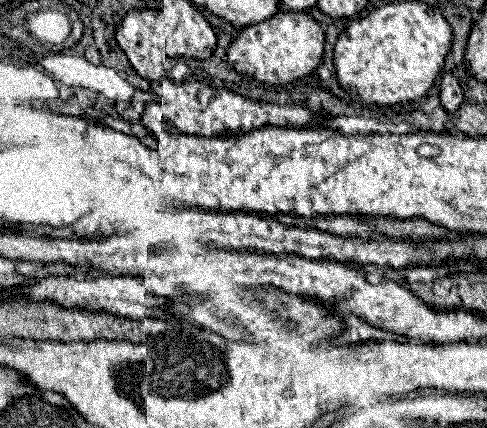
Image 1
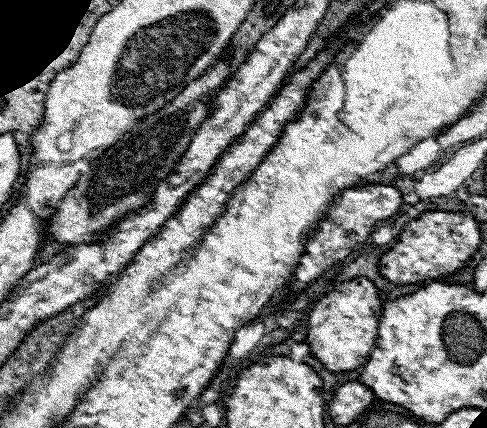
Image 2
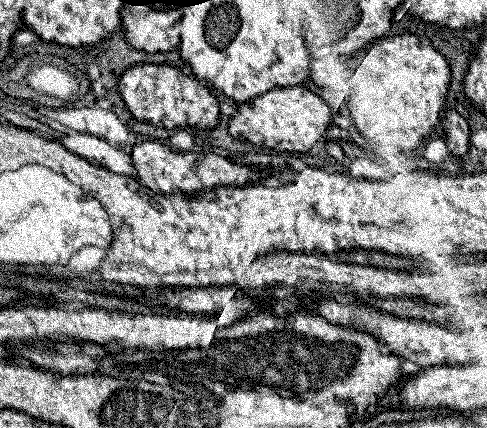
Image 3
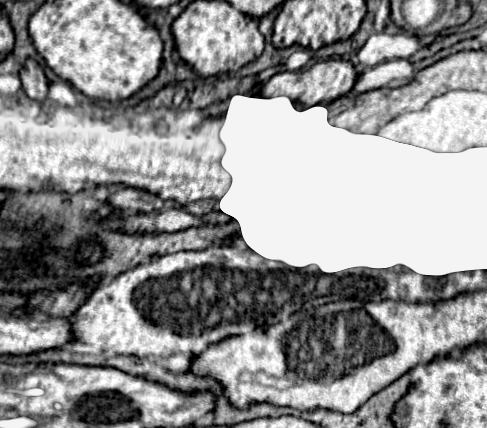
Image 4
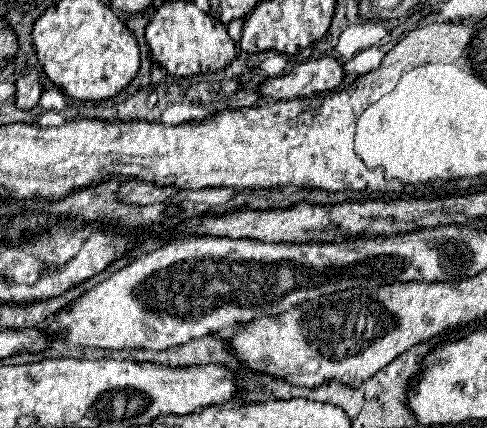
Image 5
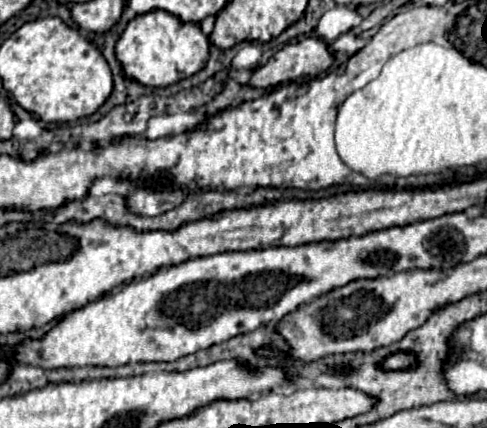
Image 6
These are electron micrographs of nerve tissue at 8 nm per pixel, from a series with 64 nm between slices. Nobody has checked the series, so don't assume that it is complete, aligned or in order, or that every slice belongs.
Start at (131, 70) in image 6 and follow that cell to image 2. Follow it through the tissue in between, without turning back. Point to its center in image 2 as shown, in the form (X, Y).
(342, 334)

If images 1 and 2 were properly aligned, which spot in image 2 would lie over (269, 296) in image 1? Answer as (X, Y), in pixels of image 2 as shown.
(136, 190)

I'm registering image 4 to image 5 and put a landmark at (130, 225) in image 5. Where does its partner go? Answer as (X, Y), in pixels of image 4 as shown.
(136, 227)

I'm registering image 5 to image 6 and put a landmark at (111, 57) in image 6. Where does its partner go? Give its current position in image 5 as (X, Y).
(141, 41)

